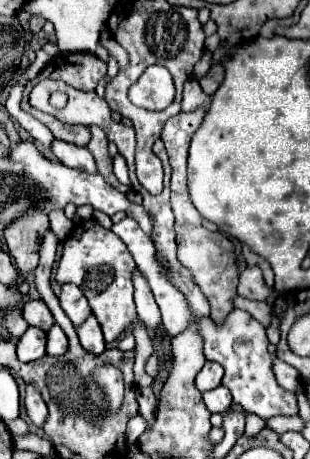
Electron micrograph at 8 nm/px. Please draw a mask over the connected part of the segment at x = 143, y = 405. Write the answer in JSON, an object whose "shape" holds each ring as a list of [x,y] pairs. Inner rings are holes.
{"shape":[[[139,388],[137,390],[137,402],[139,402],[139,414],[145,418],[147,430],[151,430],[151,426],[155,422],[155,406],[157,406],[157,398],[155,398],[153,390],[151,388]]]}

